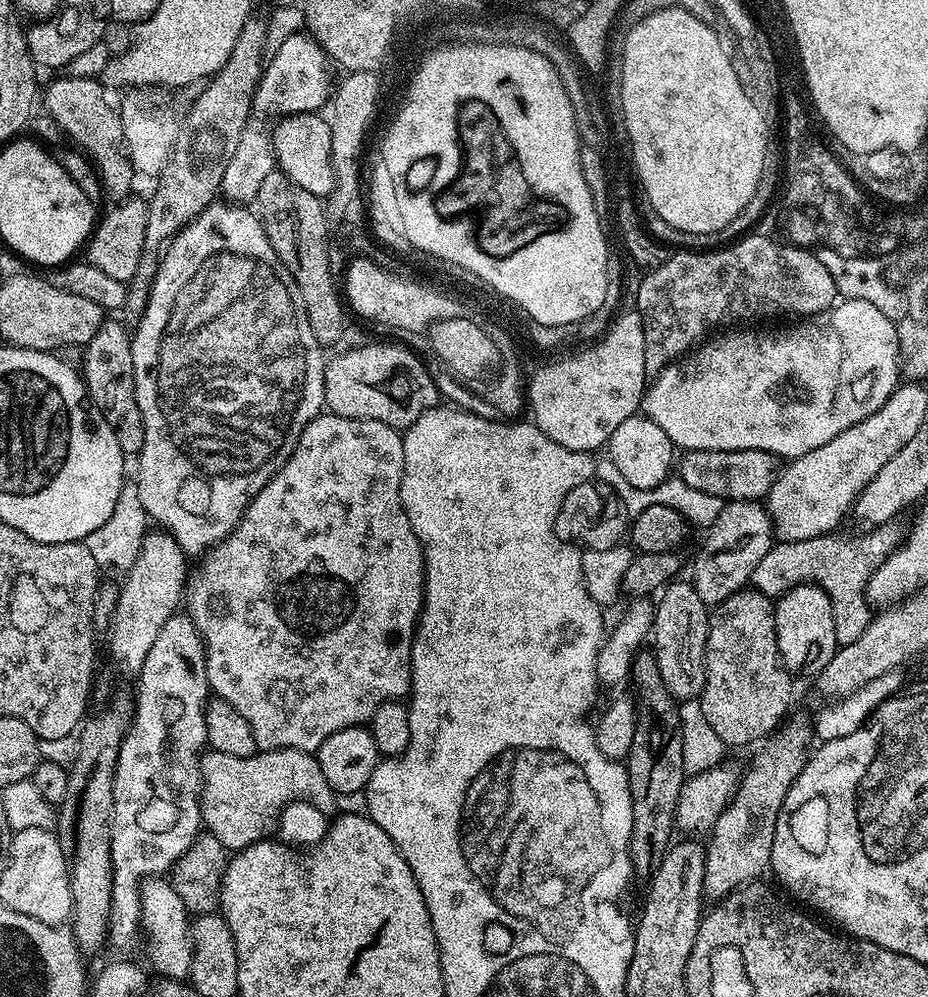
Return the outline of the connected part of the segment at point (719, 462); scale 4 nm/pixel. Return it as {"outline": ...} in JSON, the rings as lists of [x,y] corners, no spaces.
{"outline":[[[698,450],[697,452],[689,451],[685,456],[688,457],[681,462],[679,472],[685,484],[694,490],[702,491],[703,494],[716,495],[725,502],[733,500],[763,501],[782,471],[781,457],[766,450],[734,450],[733,452],[730,450]]]}

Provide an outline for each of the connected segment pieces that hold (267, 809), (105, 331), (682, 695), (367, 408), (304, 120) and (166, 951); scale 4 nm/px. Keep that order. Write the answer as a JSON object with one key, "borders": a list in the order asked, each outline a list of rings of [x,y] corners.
{"borders":[[[[280,748],[272,752],[260,750],[255,756],[246,758],[234,758],[234,754],[222,754],[211,750],[203,753],[200,818],[203,827],[211,835],[218,837],[225,848],[239,850],[265,839],[269,835],[268,823],[271,820],[273,823],[285,806],[296,800],[311,802],[325,816],[333,815],[337,811],[337,795],[326,781],[326,774],[322,773],[321,764],[317,762],[313,753],[293,748]]],[[[112,318],[105,319],[104,325],[90,338],[83,349],[84,368],[82,379],[87,399],[91,407],[102,414],[106,426],[114,430],[114,438],[118,438],[118,446],[125,457],[135,457],[144,445],[144,423],[142,410],[138,410],[138,398],[134,386],[134,358],[132,357],[132,336]]],[[[672,582],[659,593],[654,604],[651,643],[656,643],[654,655],[658,662],[658,674],[666,690],[677,702],[694,700],[704,691],[704,647],[708,633],[709,605],[698,598],[691,583]]],[[[369,342],[360,348],[340,350],[336,357],[324,365],[324,403],[327,411],[334,416],[355,420],[377,420],[386,422],[397,430],[408,428],[417,416],[427,408],[441,403],[442,395],[433,380],[433,373],[424,369],[424,364],[415,356],[413,349],[396,344],[375,344]]],[[[299,112],[296,116],[286,116],[279,121],[276,129],[271,129],[272,149],[275,152],[275,163],[279,171],[286,173],[293,184],[310,190],[310,194],[321,198],[331,197],[332,187],[336,185],[336,175],[332,169],[332,151],[330,150],[330,134],[332,125],[316,112]]],[[[148,878],[141,883],[138,893],[138,916],[142,921],[142,932],[148,935],[148,956],[153,964],[151,967],[159,975],[183,981],[192,971],[190,913],[167,879]]]]}

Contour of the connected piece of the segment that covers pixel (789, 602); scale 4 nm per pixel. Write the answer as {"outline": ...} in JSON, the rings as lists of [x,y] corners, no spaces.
{"outline":[[[801,582],[787,589],[774,604],[774,626],[780,663],[789,673],[805,672],[815,677],[834,658],[837,650],[834,610],[830,598],[818,584]]]}

